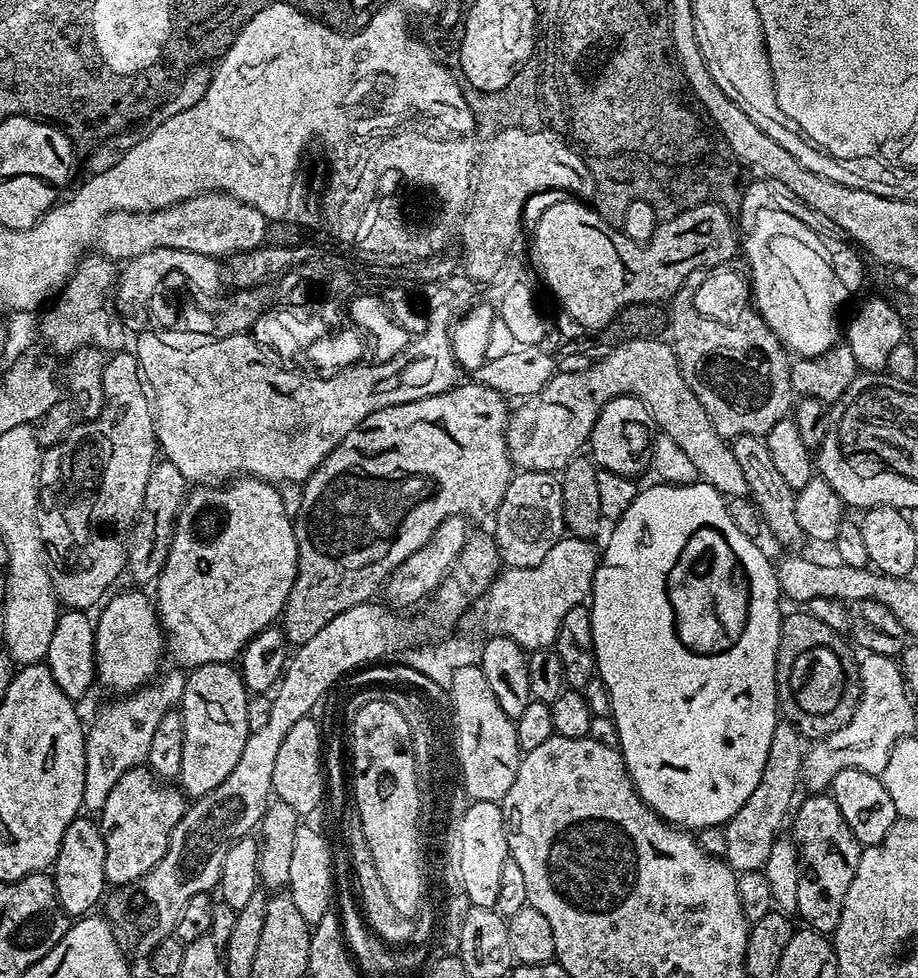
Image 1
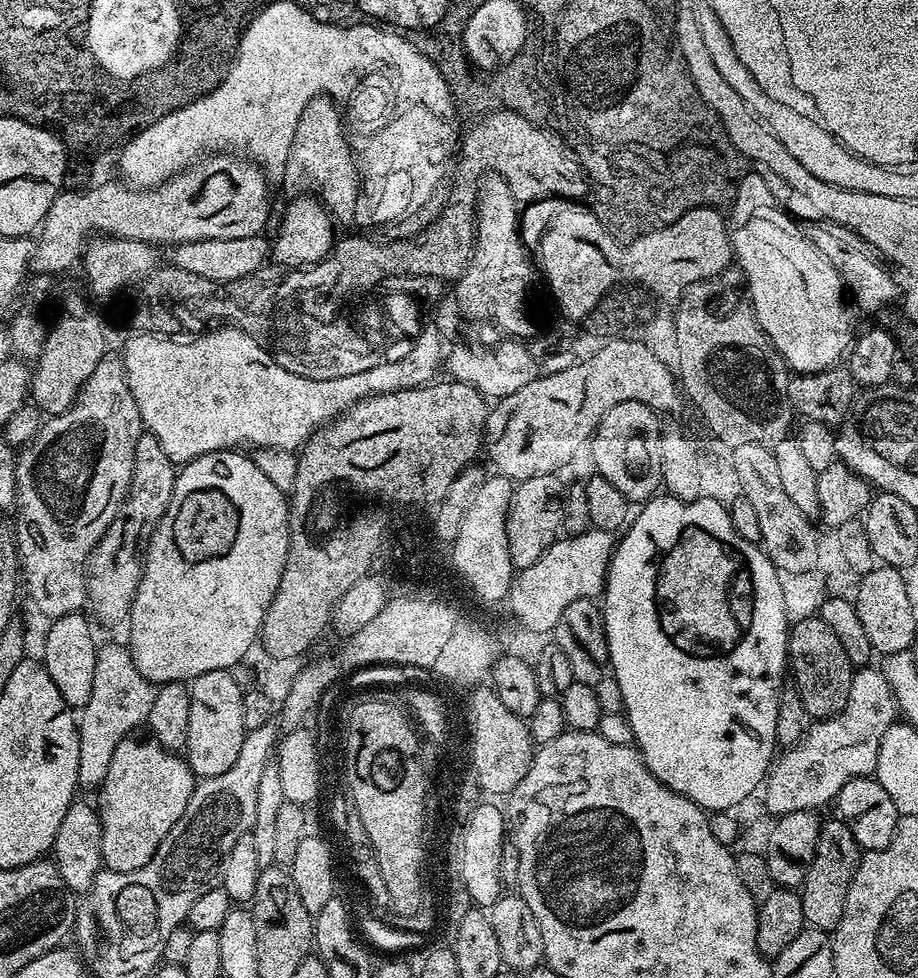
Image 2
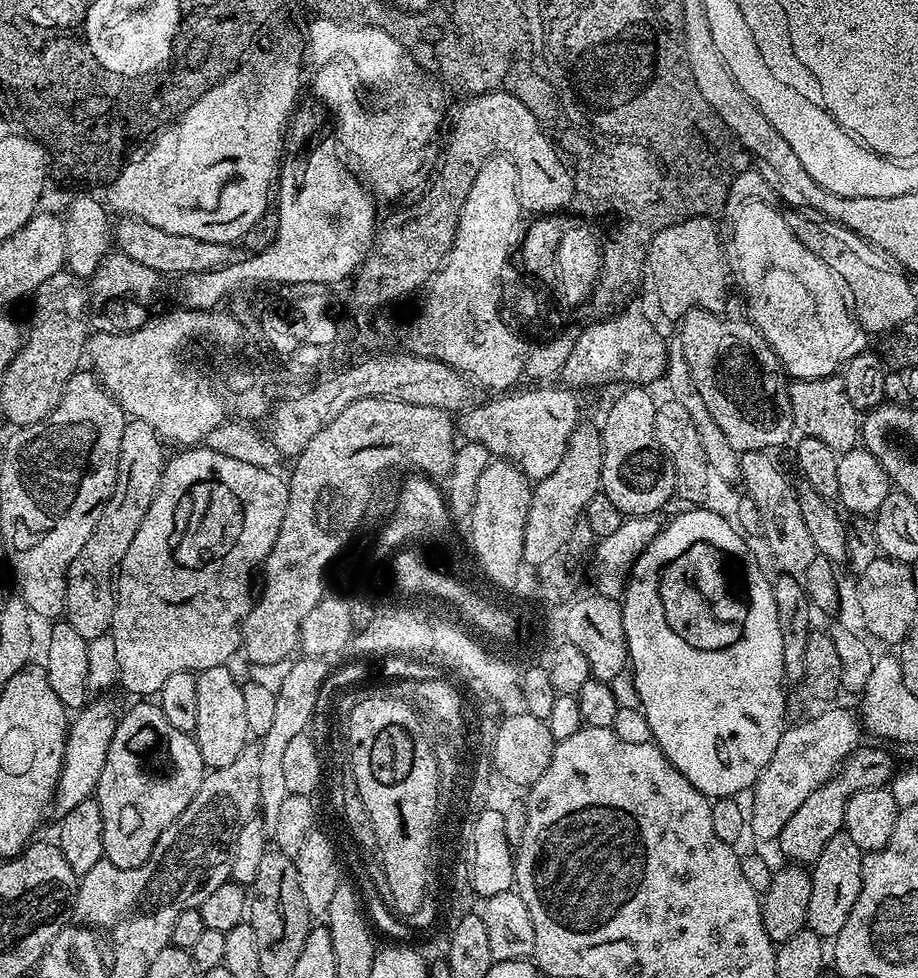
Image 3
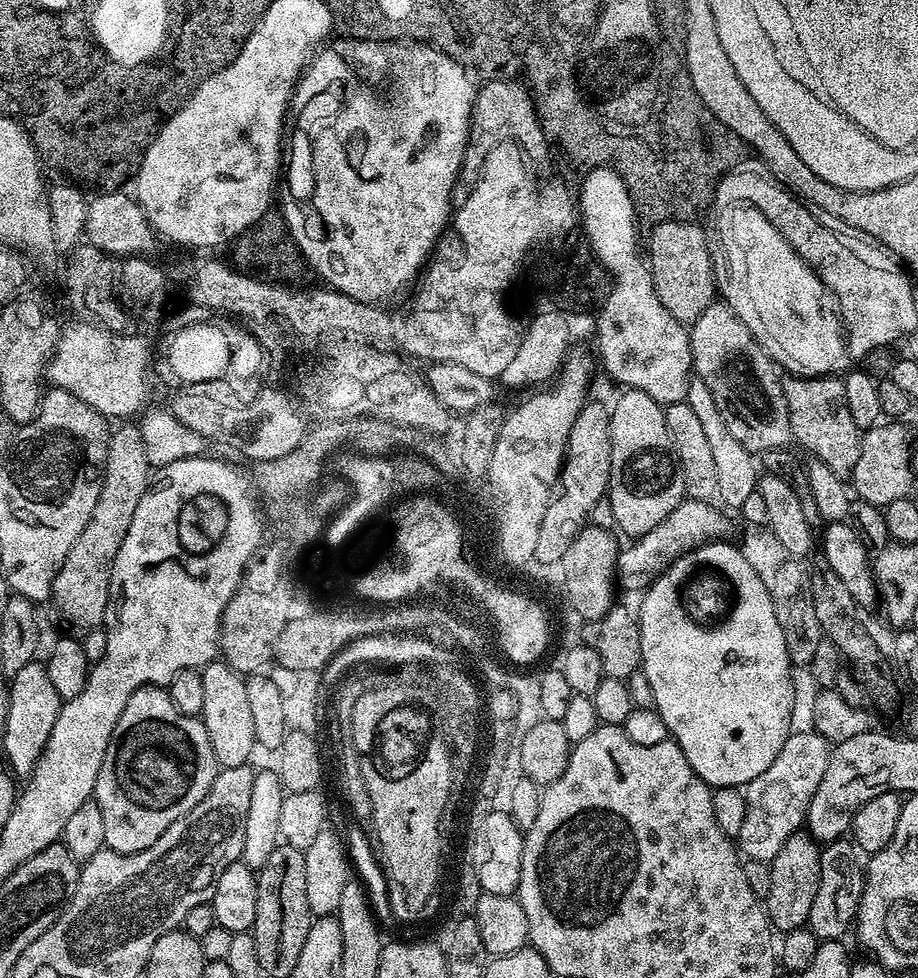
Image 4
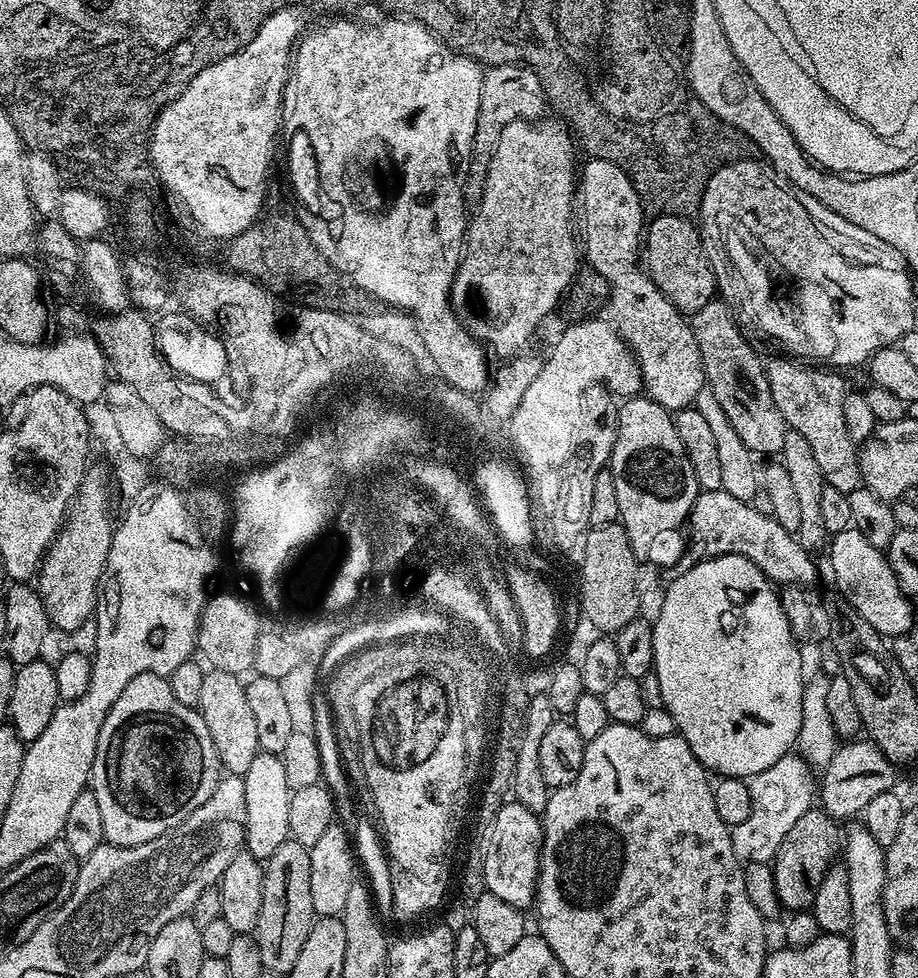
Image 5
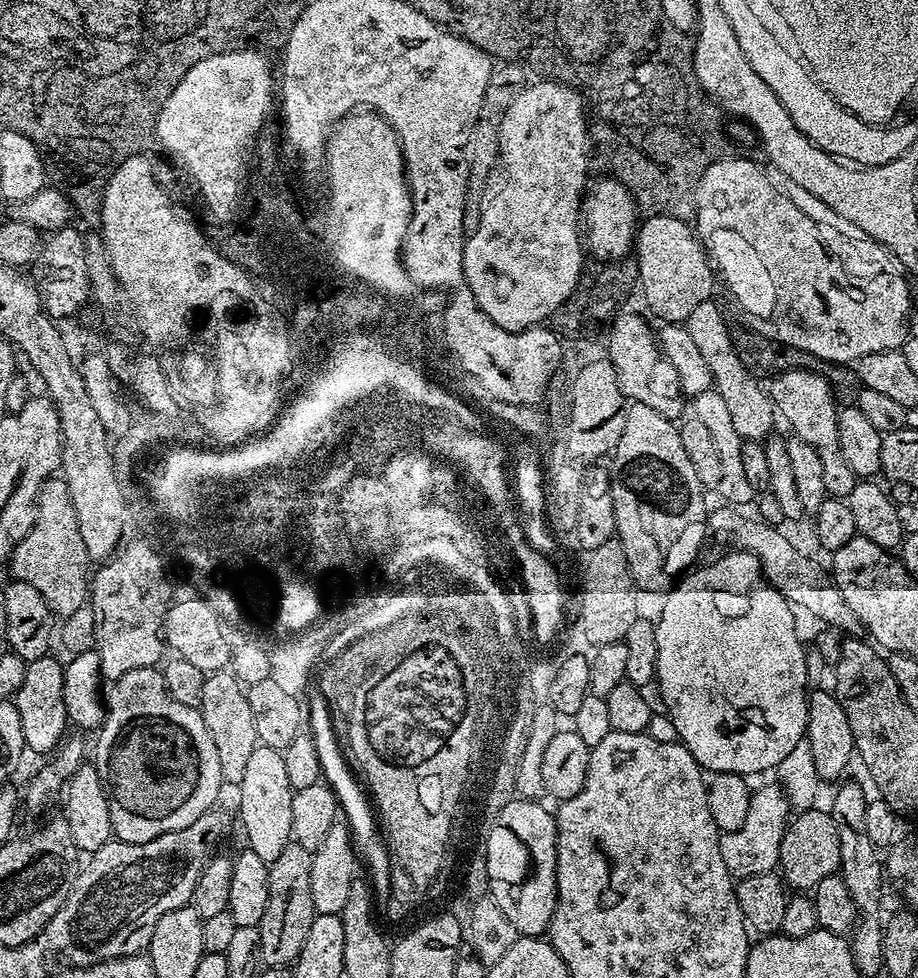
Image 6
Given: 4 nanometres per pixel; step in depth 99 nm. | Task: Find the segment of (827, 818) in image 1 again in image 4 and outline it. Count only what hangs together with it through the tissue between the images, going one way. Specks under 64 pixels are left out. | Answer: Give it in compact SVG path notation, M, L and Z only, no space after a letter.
M841 838L823 845L820 853L820 881L807 923L817 940L840 940L847 932L849 935L864 893L865 860L866 853L851 838Z

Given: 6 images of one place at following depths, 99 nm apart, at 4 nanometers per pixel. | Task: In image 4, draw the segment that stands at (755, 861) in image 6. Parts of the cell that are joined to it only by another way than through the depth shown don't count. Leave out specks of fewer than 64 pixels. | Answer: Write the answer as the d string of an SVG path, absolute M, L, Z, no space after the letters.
M814 730L808 732L793 731L786 738L782 750L778 750L778 758L751 780L743 789L746 798L746 822L738 837L738 848L749 860L770 862L778 850L793 834L801 831L808 818L810 798L814 798L814 790L818 790L818 782L822 782L822 774L826 774L826 762L830 751L830 742Z

